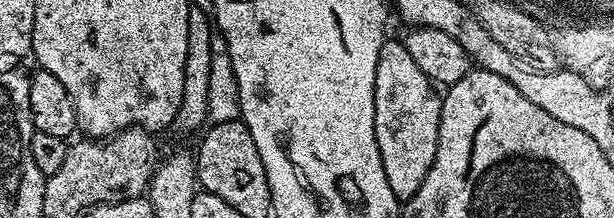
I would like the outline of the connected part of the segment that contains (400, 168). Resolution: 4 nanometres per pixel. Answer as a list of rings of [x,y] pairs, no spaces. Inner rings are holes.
[[[385,38],[378,53],[378,69],[374,81],[374,133],[378,137],[378,149],[382,153],[382,169],[386,169],[386,181],[390,181],[390,189],[394,189],[394,197],[398,200],[407,201],[414,197],[426,173],[430,173],[430,165],[434,165],[434,153],[438,153],[441,98],[441,92],[426,77],[426,73],[418,69],[418,64],[414,62],[414,57],[410,57],[404,42],[399,38]]]

